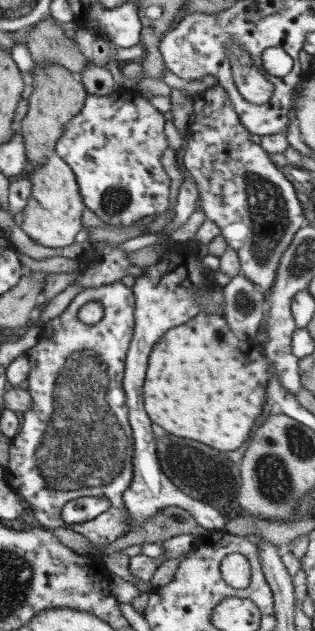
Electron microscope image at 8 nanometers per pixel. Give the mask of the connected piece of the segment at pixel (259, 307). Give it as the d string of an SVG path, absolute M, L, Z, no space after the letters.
M241 272L223 286L225 312L223 318L227 326L239 340L253 340L257 336L259 324L265 312L265 298L259 286L255 286Z

